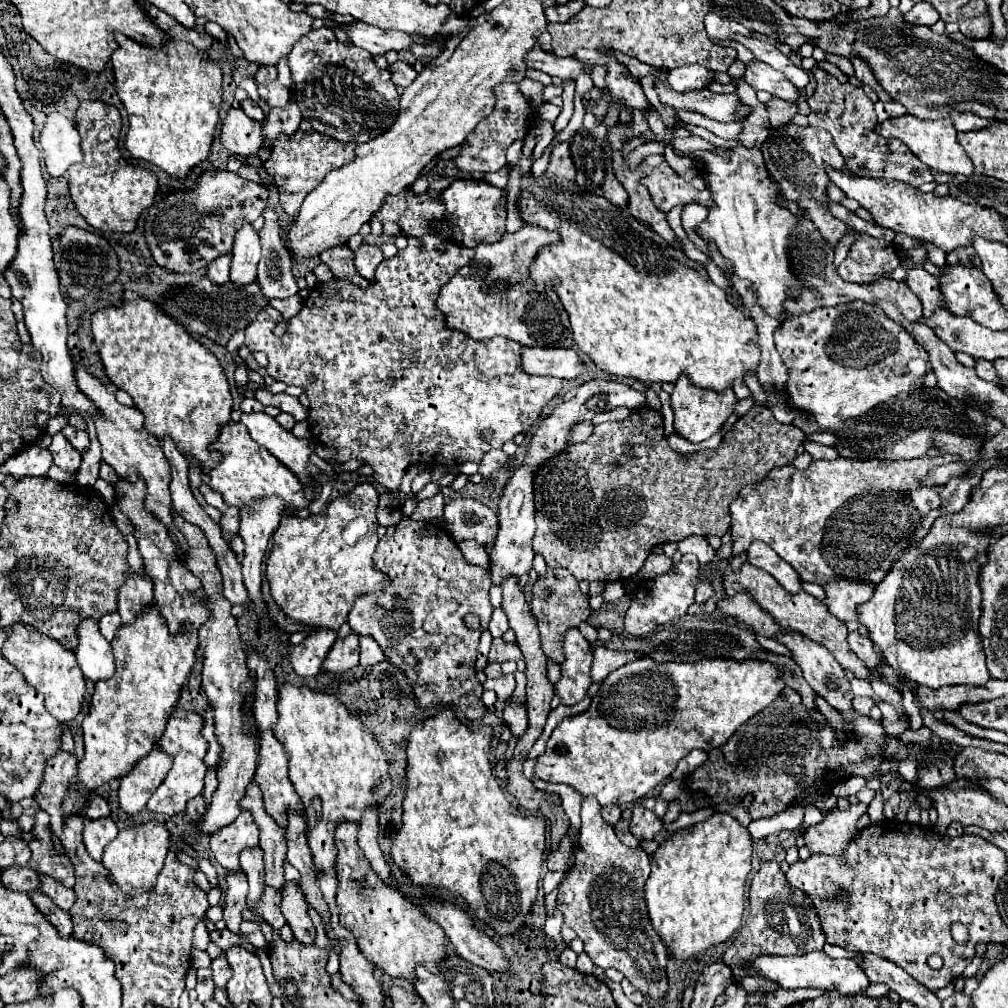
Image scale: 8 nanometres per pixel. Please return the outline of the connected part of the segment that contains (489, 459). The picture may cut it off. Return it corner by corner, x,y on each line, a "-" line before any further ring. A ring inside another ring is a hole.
501,449
485,453
483,459
481,459
481,463
479,463
479,473
481,473
483,477
489,477
489,475
491,475
497,467
501,467
507,459
509,459
509,457
507,457

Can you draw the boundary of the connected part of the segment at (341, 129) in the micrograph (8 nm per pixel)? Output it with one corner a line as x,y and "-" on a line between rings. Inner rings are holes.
323,27
321,31
311,31
289,57
289,67
293,73
293,95
295,103
299,105
303,119
311,121
313,129
319,133
325,133
339,141
355,141
355,143
367,143
379,135
383,135
397,119
399,115
399,91
391,81
391,73
385,69
379,69
373,63
373,55
359,49
349,47
335,39
335,31

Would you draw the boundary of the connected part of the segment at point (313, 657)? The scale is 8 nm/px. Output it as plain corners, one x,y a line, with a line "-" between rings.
329,629
315,631
313,635
305,637
299,645
293,645
289,649
289,661
293,671
299,677
315,677
321,671
321,663
335,643
337,633
331,633

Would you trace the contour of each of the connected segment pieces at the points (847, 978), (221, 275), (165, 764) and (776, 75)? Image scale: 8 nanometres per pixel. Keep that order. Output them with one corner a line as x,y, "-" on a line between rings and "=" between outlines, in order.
813,951
807,955
785,955
785,957
771,957
763,955
749,963
751,973
761,973
773,981
777,981
785,989
799,989
799,987
815,987
815,989
837,989
843,995
859,995
869,987
869,979
859,969
859,965
851,959
831,959
823,951
=
231,253
219,255
215,261
209,263
207,275
209,275
215,283
227,283
227,281
229,281
229,267
231,267
=
153,749
147,753
129,773
125,773
119,781
119,805
125,813
135,815
139,813
153,791
161,785
163,777
171,769
171,757
167,753
=
751,61
747,65
745,81
755,89
755,91
767,91
773,97
797,103
799,101
799,89
787,81
787,77
775,69
771,69
767,63
761,61

